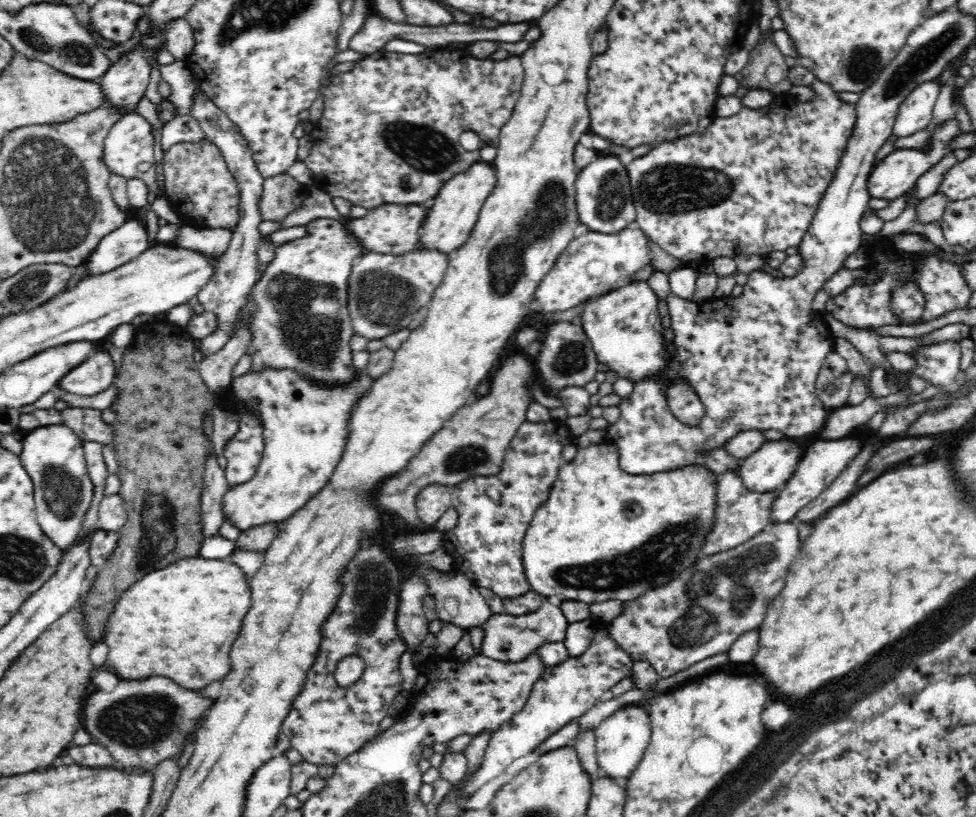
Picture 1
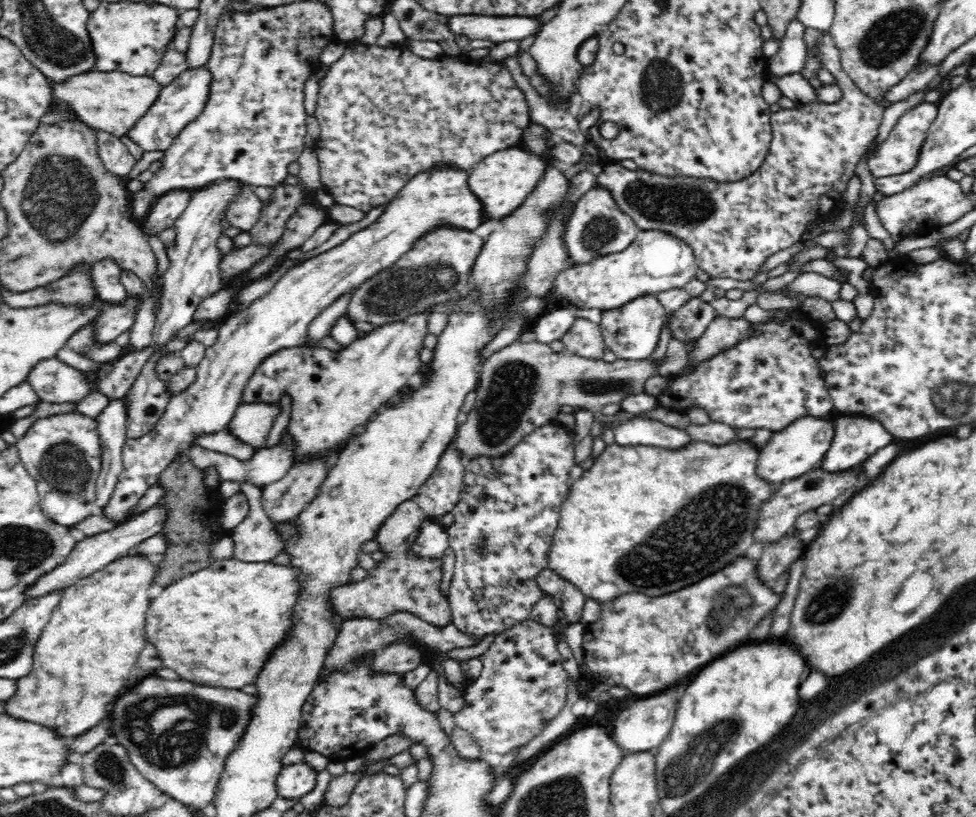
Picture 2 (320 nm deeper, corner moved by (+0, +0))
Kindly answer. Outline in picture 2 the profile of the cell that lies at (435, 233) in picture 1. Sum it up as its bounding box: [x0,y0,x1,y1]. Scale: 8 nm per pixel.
[469,146,552,220]

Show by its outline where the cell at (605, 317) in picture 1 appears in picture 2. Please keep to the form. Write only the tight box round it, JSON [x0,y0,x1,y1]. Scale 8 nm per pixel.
[599,295,666,361]

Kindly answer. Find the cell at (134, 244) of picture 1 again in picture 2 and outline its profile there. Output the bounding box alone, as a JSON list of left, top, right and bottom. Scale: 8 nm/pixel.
[142,188,192,235]

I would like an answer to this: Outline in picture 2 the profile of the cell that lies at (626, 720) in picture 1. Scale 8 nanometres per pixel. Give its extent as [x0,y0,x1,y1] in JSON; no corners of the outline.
[611,682,687,753]

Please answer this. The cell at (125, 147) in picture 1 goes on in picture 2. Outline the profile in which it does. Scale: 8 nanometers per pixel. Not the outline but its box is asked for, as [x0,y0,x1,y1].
[127,64,212,152]

